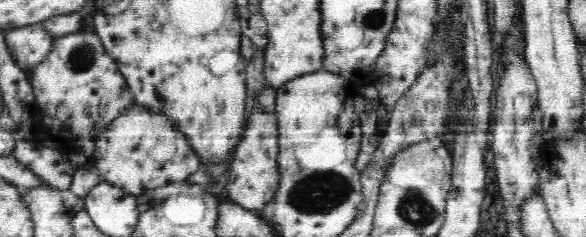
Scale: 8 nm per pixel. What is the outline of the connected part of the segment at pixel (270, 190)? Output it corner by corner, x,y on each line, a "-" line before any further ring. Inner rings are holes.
255,108
245,118
245,128
227,170
225,194
242,208
261,214
278,195
282,173
279,172
279,124
277,112

